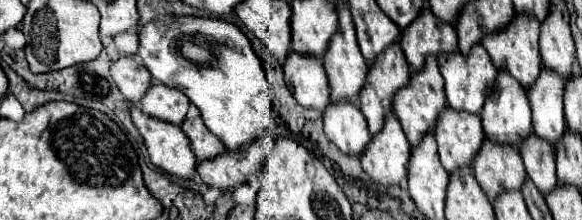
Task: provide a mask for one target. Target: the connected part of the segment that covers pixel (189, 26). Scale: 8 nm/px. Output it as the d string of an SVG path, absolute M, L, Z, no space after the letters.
M193 17L167 21L173 23L153 21L139 31L139 57L153 79L187 95L187 99L199 109L205 127L223 141L227 151L237 153L253 141L263 139L275 123L269 105L271 85L249 39L227 21Z

